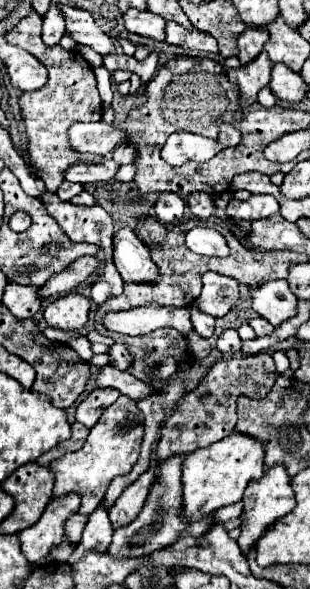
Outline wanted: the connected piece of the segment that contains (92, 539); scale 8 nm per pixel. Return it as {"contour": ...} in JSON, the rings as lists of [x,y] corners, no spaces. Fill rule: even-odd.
{"contour":[[[98,506],[90,514],[90,520],[84,528],[84,536],[82,536],[80,544],[76,546],[74,554],[70,556],[70,562],[78,562],[78,558],[82,558],[82,554],[86,554],[86,550],[106,550],[110,546],[112,532],[114,530],[110,526],[108,512],[104,510],[104,506]]]}

